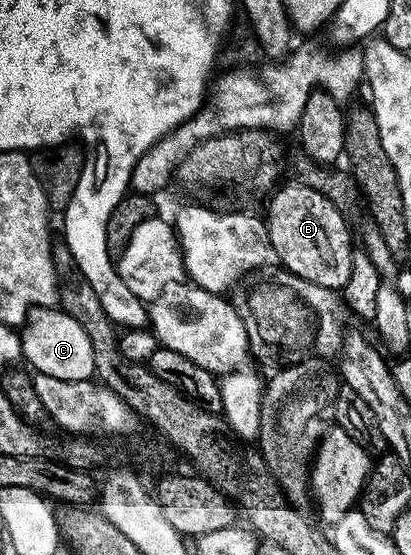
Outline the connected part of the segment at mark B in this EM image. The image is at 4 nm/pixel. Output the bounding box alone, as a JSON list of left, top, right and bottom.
[267,183,355,290]

